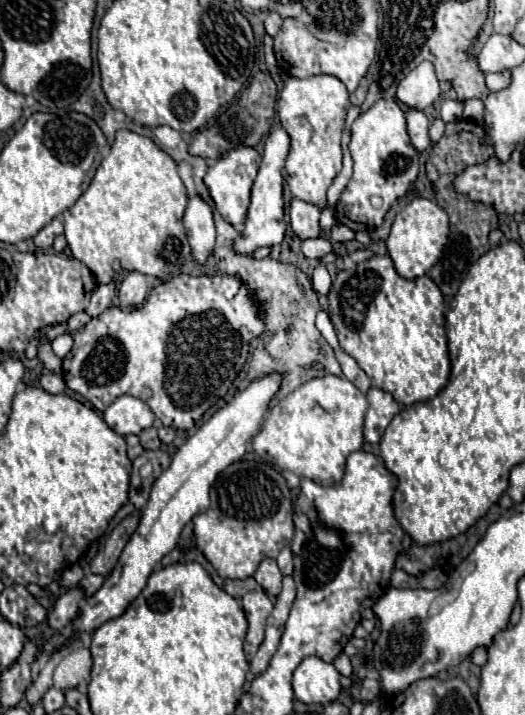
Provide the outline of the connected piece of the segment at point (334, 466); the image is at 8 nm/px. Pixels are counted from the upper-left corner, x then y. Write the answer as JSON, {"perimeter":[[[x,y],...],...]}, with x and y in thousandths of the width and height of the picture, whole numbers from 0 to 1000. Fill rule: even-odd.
{"perimeter":[[[606,527],[571,538],[560,550],[541,555],[503,586],[499,603],[480,614],[480,628],[495,639],[514,639],[530,656],[560,659],[568,667],[594,670],[606,678],[644,678],[655,667],[659,639],[674,631],[686,631],[693,622],[690,594],[701,575],[697,552],[690,552],[663,530],[655,527]]]}

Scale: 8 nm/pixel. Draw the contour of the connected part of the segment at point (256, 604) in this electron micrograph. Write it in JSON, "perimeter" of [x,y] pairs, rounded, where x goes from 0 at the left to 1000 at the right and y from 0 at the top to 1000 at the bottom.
{"perimeter":[[[476,827],[461,835],[461,852],[472,866],[472,888],[465,910],[480,916],[503,897],[503,877],[510,860],[518,857],[518,841],[510,838],[510,832],[503,832],[503,827]]]}

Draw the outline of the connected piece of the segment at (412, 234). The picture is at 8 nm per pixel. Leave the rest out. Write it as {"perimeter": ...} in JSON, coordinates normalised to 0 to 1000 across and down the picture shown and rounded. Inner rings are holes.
{"perimeter":[[[789,276],[770,292],[754,298],[747,323],[735,334],[735,345],[739,345],[739,357],[747,359],[758,385],[770,390],[792,390],[792,387],[811,385],[823,376],[823,371],[838,362],[850,337],[853,337],[850,295],[808,276]]]}

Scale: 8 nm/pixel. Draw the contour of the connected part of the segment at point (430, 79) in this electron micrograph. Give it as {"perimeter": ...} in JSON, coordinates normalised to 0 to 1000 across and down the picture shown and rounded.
{"perimeter":[[[800,88],[758,116],[754,138],[773,150],[804,155],[819,150],[834,136],[838,136],[838,122],[827,94],[819,88]]]}

